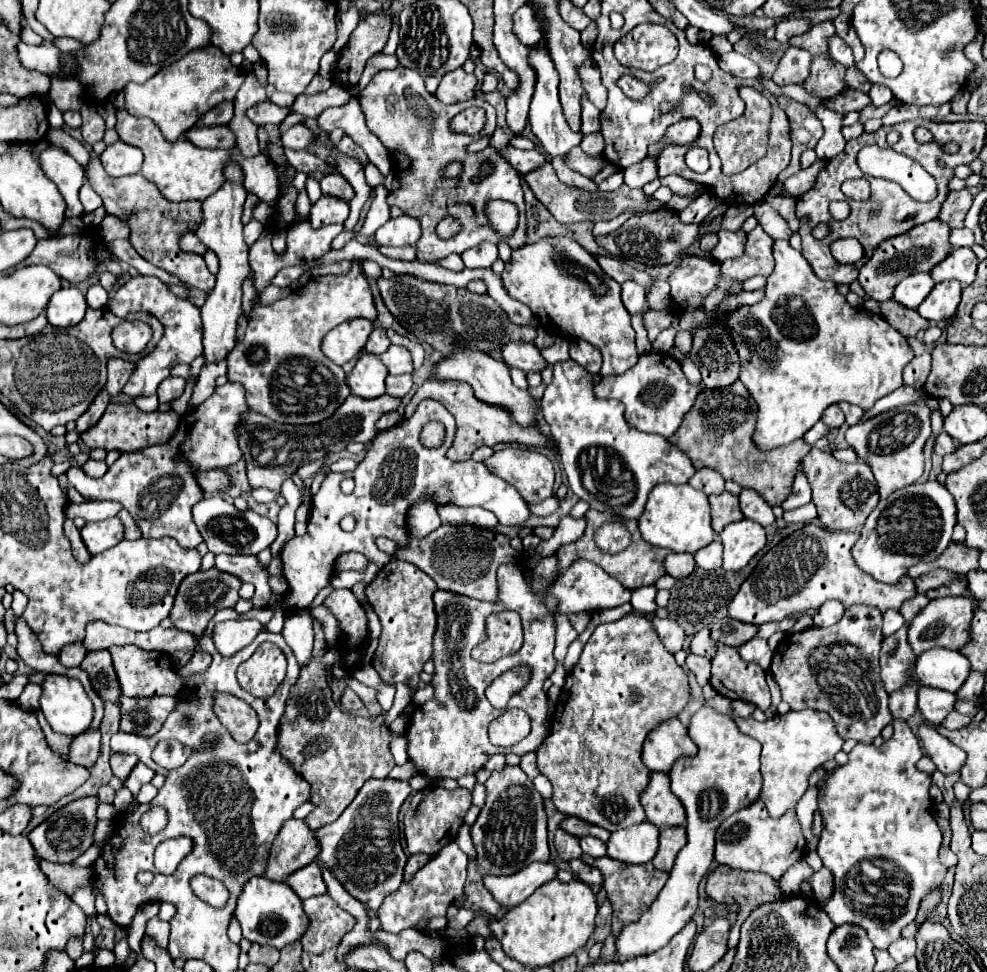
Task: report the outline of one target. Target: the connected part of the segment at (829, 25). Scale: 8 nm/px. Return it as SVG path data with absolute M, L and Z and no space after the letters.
M824 21L820 25L814 25L808 33L804 35L796 35L788 41L790 47L798 47L798 49L806 49L812 55L828 55L828 37L832 37L836 33L834 23L832 21Z

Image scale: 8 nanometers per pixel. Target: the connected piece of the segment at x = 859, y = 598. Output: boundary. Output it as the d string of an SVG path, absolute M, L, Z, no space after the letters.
M806 525L804 529L792 533L760 559L758 567L730 601L728 615L742 623L762 625L780 621L788 615L804 613L808 609L816 611L828 599L838 599L846 607L856 603L872 605L882 613L886 609L900 609L906 599L916 595L914 581L906 575L900 577L896 585L888 585L860 571L850 553L858 539L860 533L856 531L828 531L818 525Z

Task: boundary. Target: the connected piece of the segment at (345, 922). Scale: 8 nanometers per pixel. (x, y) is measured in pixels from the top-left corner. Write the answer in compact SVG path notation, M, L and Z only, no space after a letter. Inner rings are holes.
M330 895L306 899L304 911L310 917L310 927L300 943L302 949L312 955L320 955L336 947L356 921L348 911L340 909Z

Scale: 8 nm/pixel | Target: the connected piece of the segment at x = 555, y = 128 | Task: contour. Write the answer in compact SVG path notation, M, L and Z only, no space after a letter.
M540 41L538 49L530 53L530 65L534 65L536 75L538 75L534 97L532 97L532 103L530 103L530 115L528 115L532 133L538 137L538 141L542 143L542 149L544 149L544 153L548 157L566 155L570 149L579 146L583 133L572 131L568 127L566 119L564 119L564 113L562 113L562 107L560 107L560 99L558 99L558 73L556 73L554 65L552 65L552 59L548 57L548 49L546 49L544 41Z

